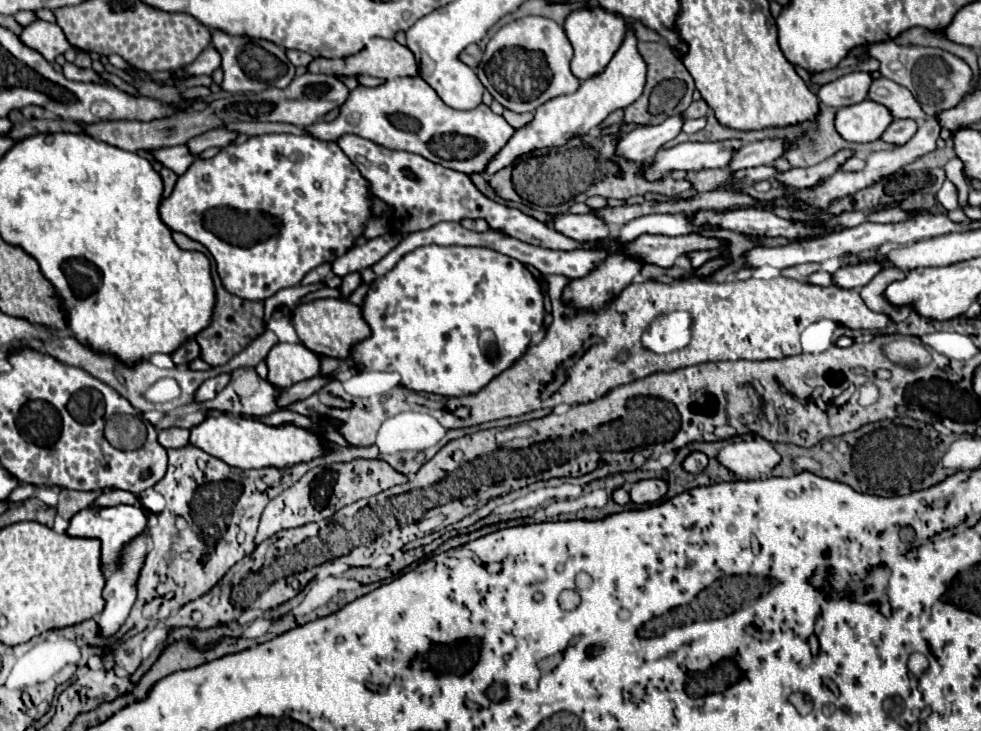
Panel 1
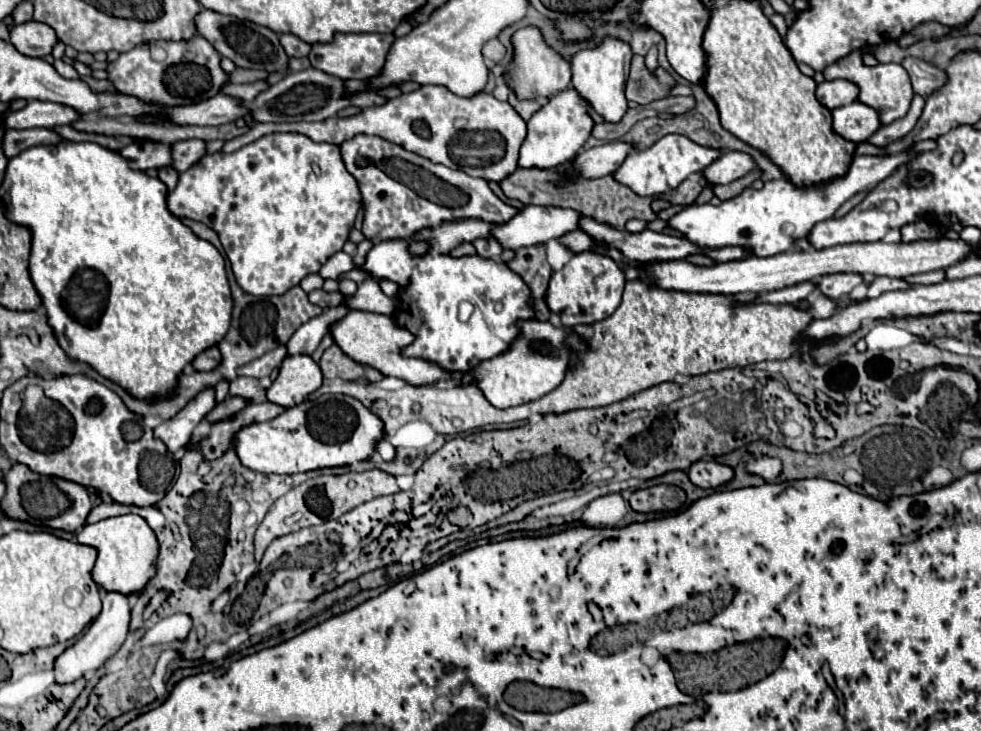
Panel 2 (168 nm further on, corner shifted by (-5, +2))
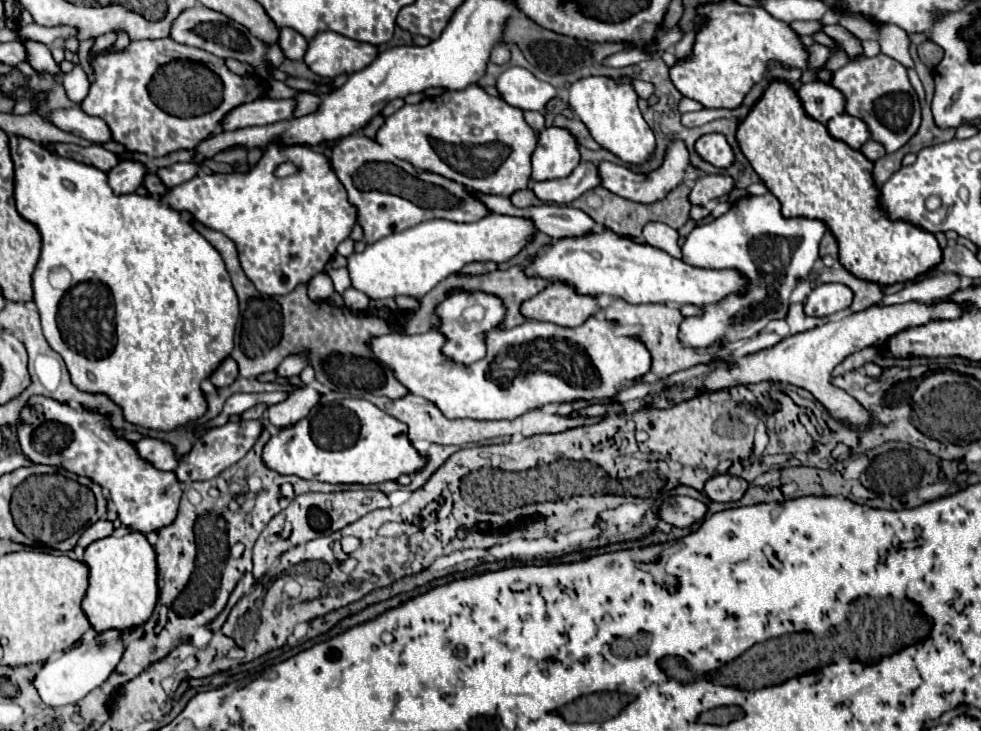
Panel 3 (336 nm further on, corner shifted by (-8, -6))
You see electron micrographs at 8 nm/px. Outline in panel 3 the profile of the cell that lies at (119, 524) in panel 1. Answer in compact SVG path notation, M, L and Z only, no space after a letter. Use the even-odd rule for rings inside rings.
M128 532L122 538L106 536L84 550L84 562L90 568L90 586L82 602L90 624L100 632L108 628L128 630L142 626L158 600L158 564L152 544L142 532Z

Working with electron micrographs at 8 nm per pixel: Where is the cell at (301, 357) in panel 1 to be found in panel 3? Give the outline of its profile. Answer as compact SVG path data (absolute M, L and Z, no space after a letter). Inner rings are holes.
M300 384L292 390L288 390L288 398L284 402L278 402L268 408L268 420L276 428L292 426L300 418L304 418L312 406L316 406L320 400L320 394L312 390L306 384Z

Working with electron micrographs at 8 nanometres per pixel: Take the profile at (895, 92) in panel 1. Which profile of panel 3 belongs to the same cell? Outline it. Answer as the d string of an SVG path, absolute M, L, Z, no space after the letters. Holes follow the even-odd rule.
M886 54L874 58L862 58L842 66L830 82L846 96L846 112L864 120L870 128L872 140L884 144L886 152L896 152L904 146L920 126L920 104L918 96L908 80L906 68Z

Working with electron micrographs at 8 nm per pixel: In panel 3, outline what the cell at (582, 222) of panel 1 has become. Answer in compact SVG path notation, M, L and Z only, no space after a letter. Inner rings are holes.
M488 214L486 218L472 224L458 224L448 220L422 222L404 232L390 234L380 242L364 248L360 254L348 256L348 270L352 286L364 292L368 298L396 298L410 296L420 300L438 282L442 282L452 272L462 270L468 262L508 262L526 244L534 240L536 226L530 218Z

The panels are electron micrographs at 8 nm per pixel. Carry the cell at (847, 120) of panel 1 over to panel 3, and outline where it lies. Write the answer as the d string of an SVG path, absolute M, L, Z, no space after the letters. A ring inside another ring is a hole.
M840 114L840 116L832 118L826 126L828 126L830 136L846 142L854 150L860 150L862 144L866 140L870 140L870 130L868 130L866 122L850 116L850 114Z

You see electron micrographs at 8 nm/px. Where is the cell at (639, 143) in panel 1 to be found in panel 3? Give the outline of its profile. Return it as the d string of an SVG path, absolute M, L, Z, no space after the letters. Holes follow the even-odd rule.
M580 162L574 172L566 178L532 182L530 188L542 202L550 204L570 204L580 198L584 192L600 186L600 170L596 162Z

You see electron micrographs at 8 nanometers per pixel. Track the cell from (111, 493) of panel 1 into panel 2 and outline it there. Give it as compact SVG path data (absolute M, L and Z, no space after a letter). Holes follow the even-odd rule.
M117 502L99 504L99 506L95 506L95 508L89 512L87 522L93 524L93 522L105 520L105 518L113 518L113 516L121 516L121 514L141 514L141 516L149 516L149 508L141 510L141 508L137 508L137 506L123 506L123 504L117 504Z

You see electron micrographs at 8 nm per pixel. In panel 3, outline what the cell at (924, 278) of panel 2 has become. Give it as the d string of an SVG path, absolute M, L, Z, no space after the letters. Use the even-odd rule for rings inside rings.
M864 280L864 284L848 284L856 292L856 300L852 302L852 310L864 310L872 304L880 304L884 298L884 286L876 282Z

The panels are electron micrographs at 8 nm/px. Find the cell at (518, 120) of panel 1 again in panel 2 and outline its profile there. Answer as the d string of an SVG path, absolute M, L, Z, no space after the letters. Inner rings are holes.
M513 92L509 94L509 104L521 114L521 118L523 120L529 120L539 108L541 108L541 104L539 104L539 100L519 100Z

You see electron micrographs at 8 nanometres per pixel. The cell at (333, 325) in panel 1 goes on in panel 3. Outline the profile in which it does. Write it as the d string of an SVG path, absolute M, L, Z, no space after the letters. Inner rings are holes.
M588 318L582 326L564 328L550 322L528 320L516 328L492 330L486 334L488 354L472 366L456 364L442 354L444 336L436 330L426 334L402 334L390 332L372 336L368 348L374 358L386 364L396 380L412 394L434 402L446 418L472 418L472 420L514 420L530 410L542 408L550 402L574 402L590 398L610 398L616 394L616 384L640 380L650 370L650 354L646 346L630 336L616 336L614 324L600 318Z

